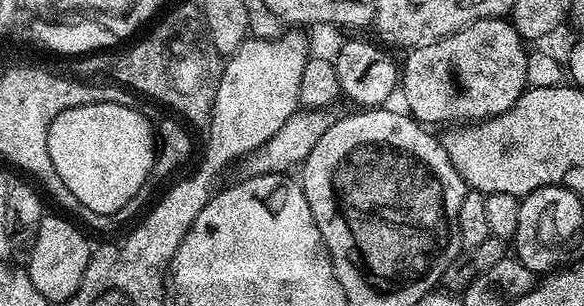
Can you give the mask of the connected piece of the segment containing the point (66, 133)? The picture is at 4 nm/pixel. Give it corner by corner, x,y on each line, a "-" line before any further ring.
84,104
78,108
63,110
51,122
49,131
49,153
51,162
63,178
63,186
79,198
86,213
109,216
120,208
125,208
137,196
137,191
149,180
155,155
155,128
144,116
144,111
115,106
114,104

